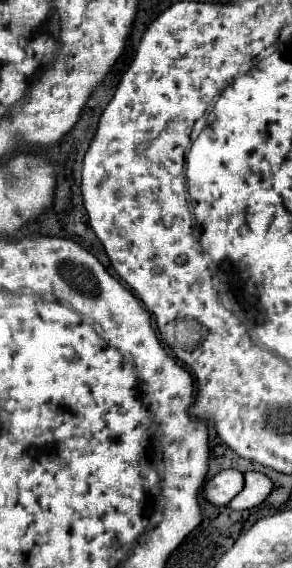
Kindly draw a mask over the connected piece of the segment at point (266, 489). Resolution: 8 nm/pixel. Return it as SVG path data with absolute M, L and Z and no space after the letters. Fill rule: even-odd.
M246 472L244 474L244 490L228 504L234 510L248 510L262 504L272 492L272 480L262 472Z

